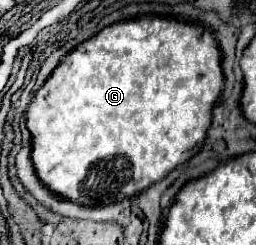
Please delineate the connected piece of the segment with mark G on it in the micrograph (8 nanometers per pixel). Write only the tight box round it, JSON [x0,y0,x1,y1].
[26,18,224,206]

